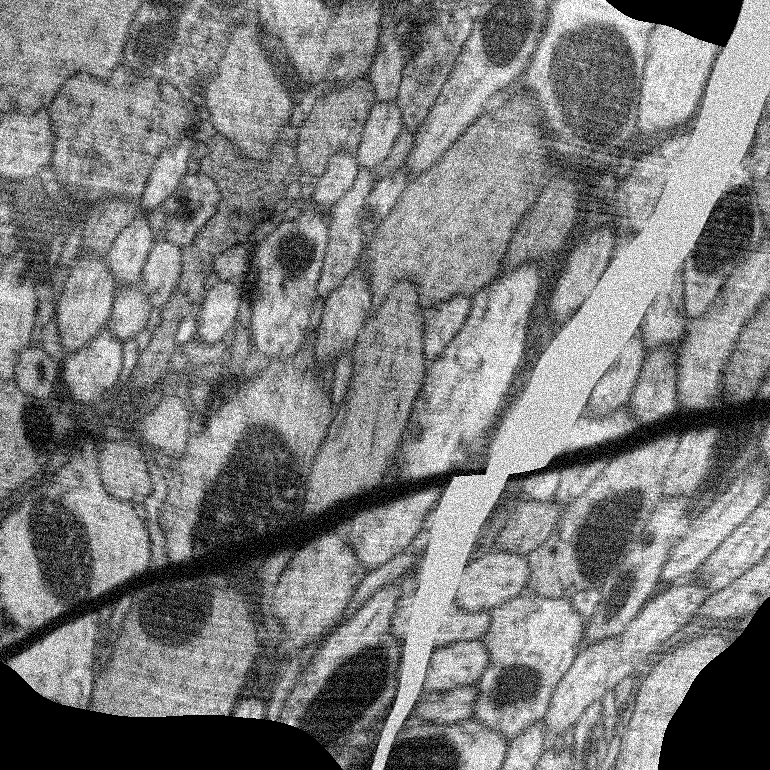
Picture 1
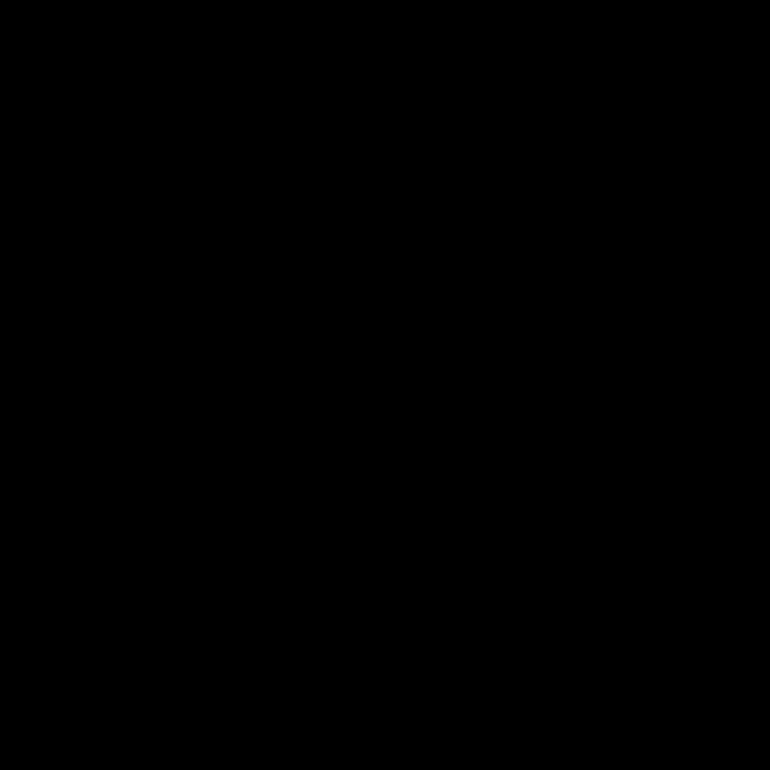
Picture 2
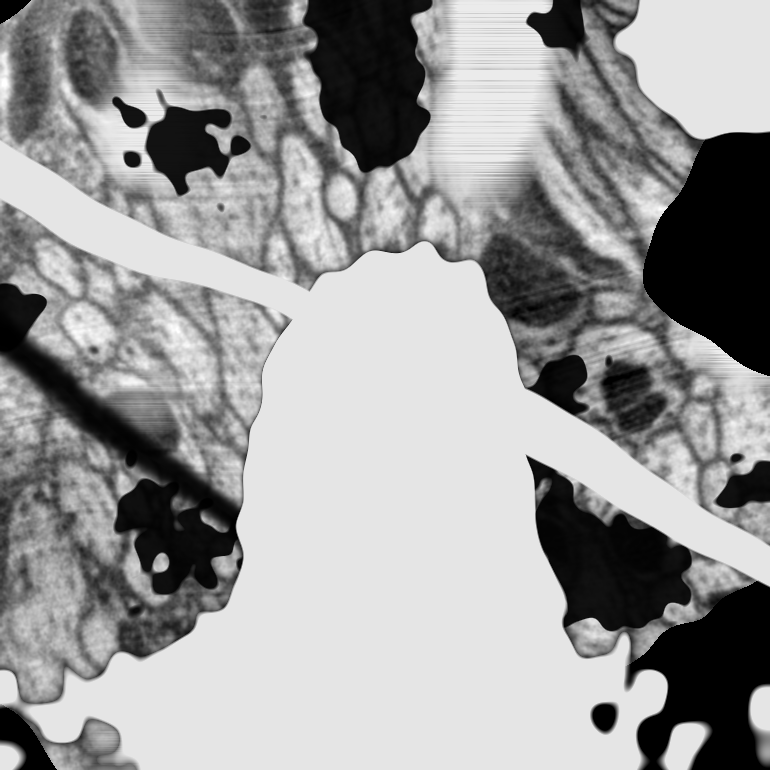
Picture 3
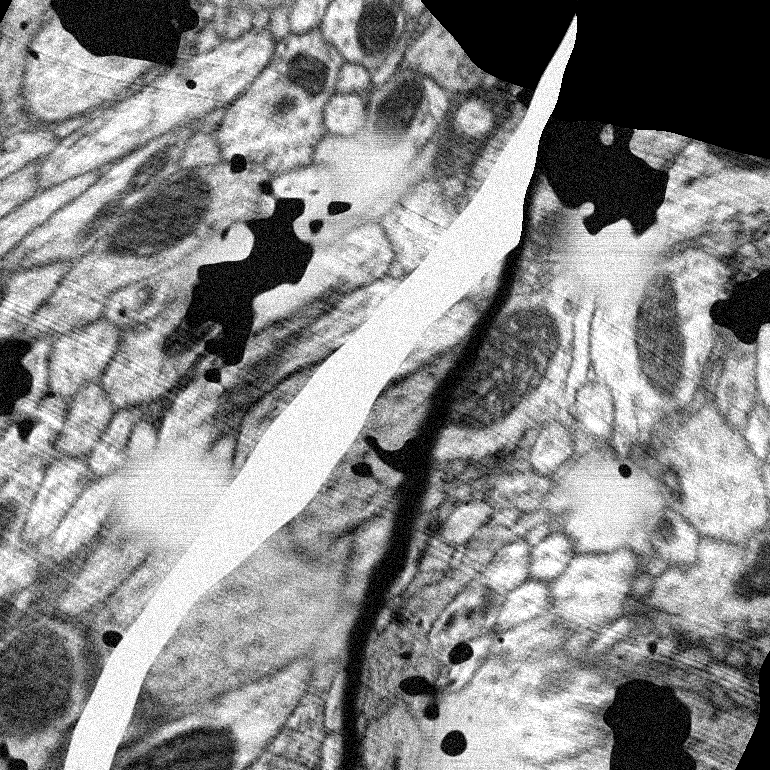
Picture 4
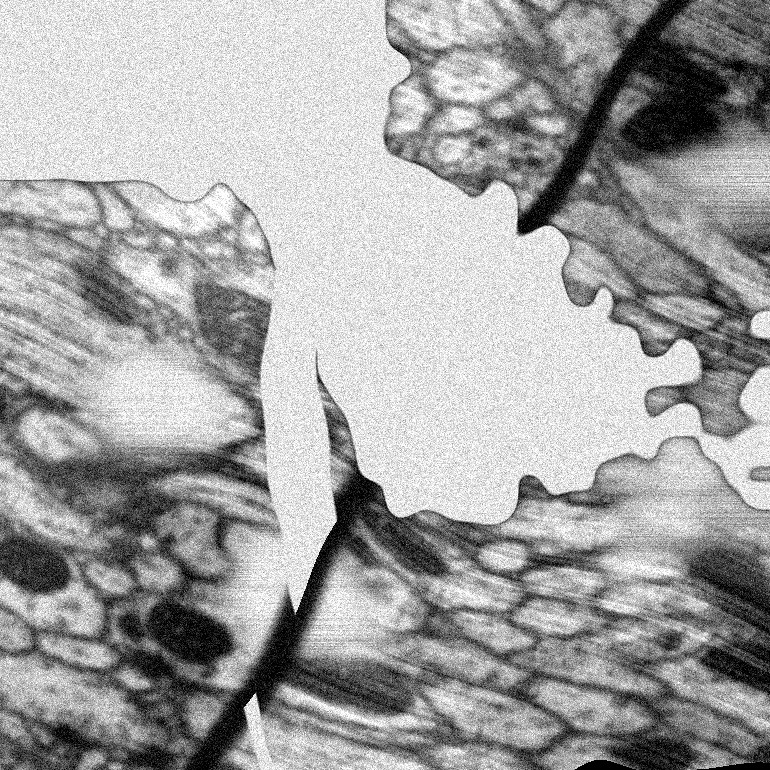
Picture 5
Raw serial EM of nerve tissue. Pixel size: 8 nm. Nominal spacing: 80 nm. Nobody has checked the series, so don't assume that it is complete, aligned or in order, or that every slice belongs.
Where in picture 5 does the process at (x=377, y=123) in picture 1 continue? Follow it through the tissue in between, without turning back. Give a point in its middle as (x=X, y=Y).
(x=693, y=314)

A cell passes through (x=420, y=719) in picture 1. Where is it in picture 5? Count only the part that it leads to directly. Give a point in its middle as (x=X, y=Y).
(x=112, y=579)

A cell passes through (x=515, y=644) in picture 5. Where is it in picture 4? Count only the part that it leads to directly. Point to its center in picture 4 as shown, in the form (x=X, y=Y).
(x=82, y=355)

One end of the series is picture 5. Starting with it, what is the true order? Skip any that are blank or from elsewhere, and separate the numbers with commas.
5, 3, 4, 1

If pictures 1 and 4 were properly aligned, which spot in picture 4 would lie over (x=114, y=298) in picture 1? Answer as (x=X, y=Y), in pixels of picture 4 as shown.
(x=568, y=564)

